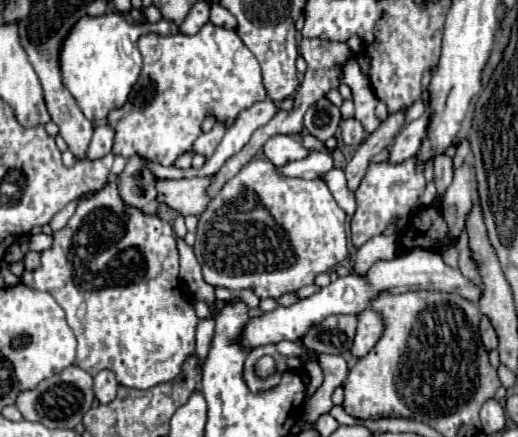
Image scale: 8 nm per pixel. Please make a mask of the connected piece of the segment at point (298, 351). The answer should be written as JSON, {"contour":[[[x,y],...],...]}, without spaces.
{"contour":[[[283,340],[277,344],[277,350],[283,354],[283,356],[303,356],[303,358],[311,358],[313,362],[317,362],[317,354],[309,354],[305,348],[301,348],[297,342],[289,342],[289,340]]]}

